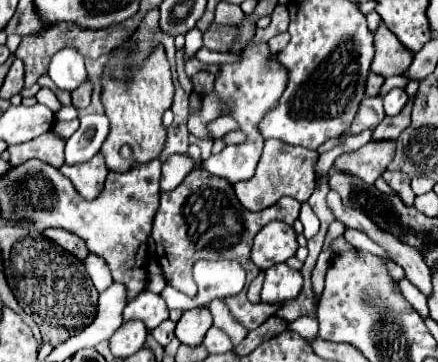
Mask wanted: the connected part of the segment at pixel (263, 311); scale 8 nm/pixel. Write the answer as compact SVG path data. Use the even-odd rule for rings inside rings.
M246 288L240 294L223 298L223 300L230 312L236 316L236 320L244 324L248 330L254 330L260 324L264 324L282 306L282 304L262 304L262 302L250 304L246 298Z

